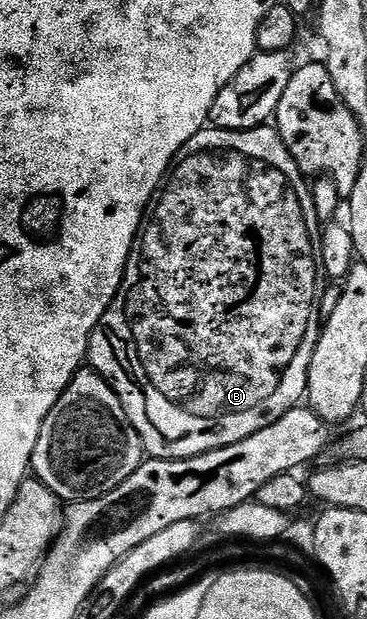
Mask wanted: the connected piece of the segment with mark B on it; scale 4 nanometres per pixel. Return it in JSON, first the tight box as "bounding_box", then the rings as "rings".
{"bounding_box":[88,124,328,459],"rings":[[[267,124],[257,126],[251,130],[220,130],[217,128],[203,128],[199,134],[192,136],[192,140],[188,140],[188,144],[184,144],[184,148],[180,148],[180,152],[171,162],[166,175],[162,177],[162,183],[158,186],[158,191],[150,197],[150,203],[146,206],[146,212],[142,215],[142,224],[138,228],[138,235],[134,238],[134,243],[130,249],[128,256],[128,264],[126,265],[126,274],[122,278],[120,288],[116,292],[116,296],[112,300],[112,304],[104,312],[104,316],[100,320],[100,324],[95,328],[94,333],[90,335],[90,349],[88,351],[88,362],[94,373],[102,377],[106,383],[116,392],[116,396],[120,400],[120,404],[124,408],[124,412],[128,416],[128,420],[132,424],[132,428],[136,428],[136,432],[142,441],[143,451],[151,459],[169,458],[195,458],[201,454],[207,454],[213,450],[219,450],[225,446],[236,444],[240,440],[244,440],[248,436],[252,436],[256,432],[260,432],[264,428],[268,428],[272,424],[276,424],[276,420],[280,420],[280,416],[284,416],[290,410],[295,409],[299,405],[298,401],[306,398],[306,385],[308,384],[308,372],[312,364],[312,356],[314,349],[318,343],[318,336],[322,332],[324,319],[322,317],[322,297],[326,295],[328,289],[328,279],[324,272],[324,260],[320,256],[320,248],[322,247],[322,226],[316,216],[316,204],[312,193],[311,183],[308,181],[307,175],[302,173],[302,169],[298,166],[298,159],[288,147],[287,139],[281,138],[277,129],[273,125]]]}

